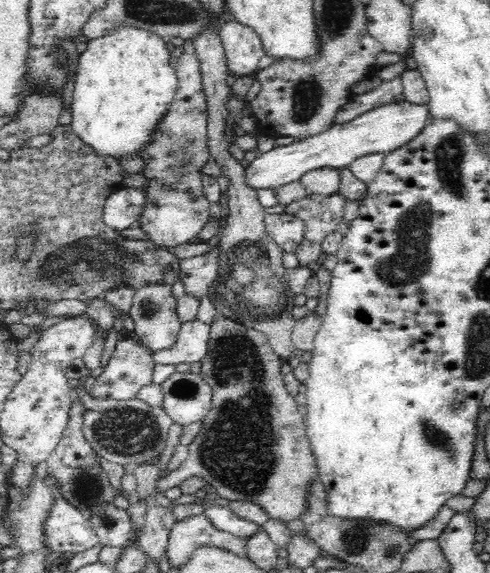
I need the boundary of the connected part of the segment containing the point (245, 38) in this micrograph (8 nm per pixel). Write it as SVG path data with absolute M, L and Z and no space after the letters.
M236 20L224 22L220 25L219 35L223 44L223 49L227 57L227 68L234 76L254 75L258 71L258 62L265 55L263 44L254 29L247 27Z

